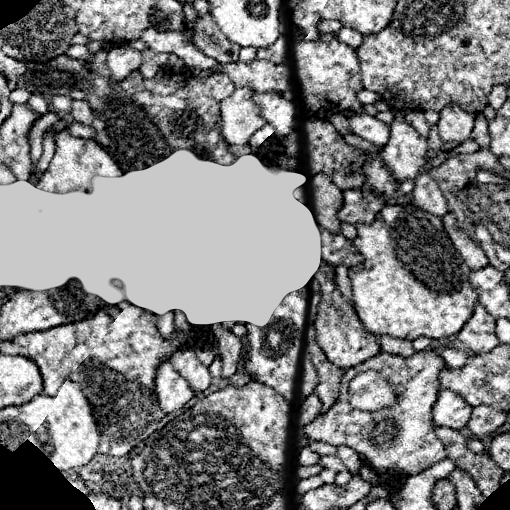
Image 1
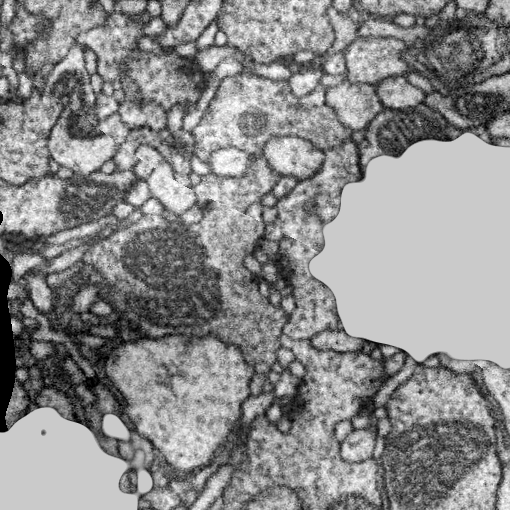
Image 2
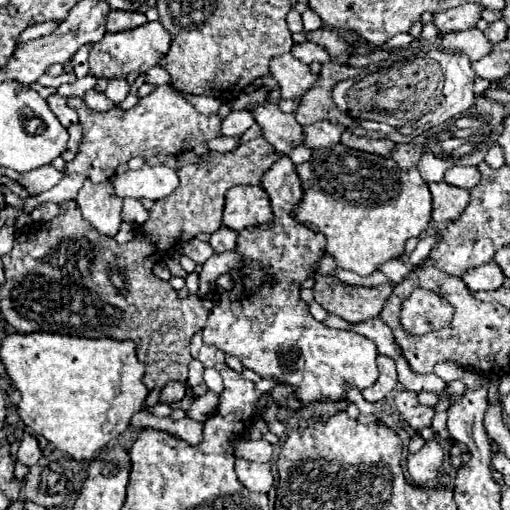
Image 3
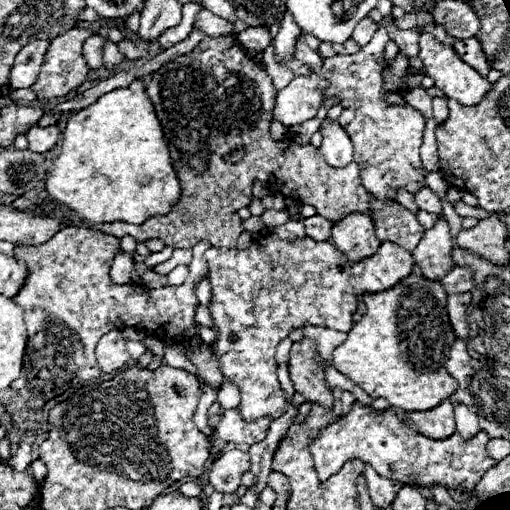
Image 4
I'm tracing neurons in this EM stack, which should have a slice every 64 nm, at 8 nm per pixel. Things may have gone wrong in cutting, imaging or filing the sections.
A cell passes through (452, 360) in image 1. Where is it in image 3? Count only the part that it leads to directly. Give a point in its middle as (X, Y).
(424, 248)

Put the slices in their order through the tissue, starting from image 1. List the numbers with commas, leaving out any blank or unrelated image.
1, 3, 4, 2

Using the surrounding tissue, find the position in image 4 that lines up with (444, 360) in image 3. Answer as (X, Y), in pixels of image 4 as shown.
(287, 481)

